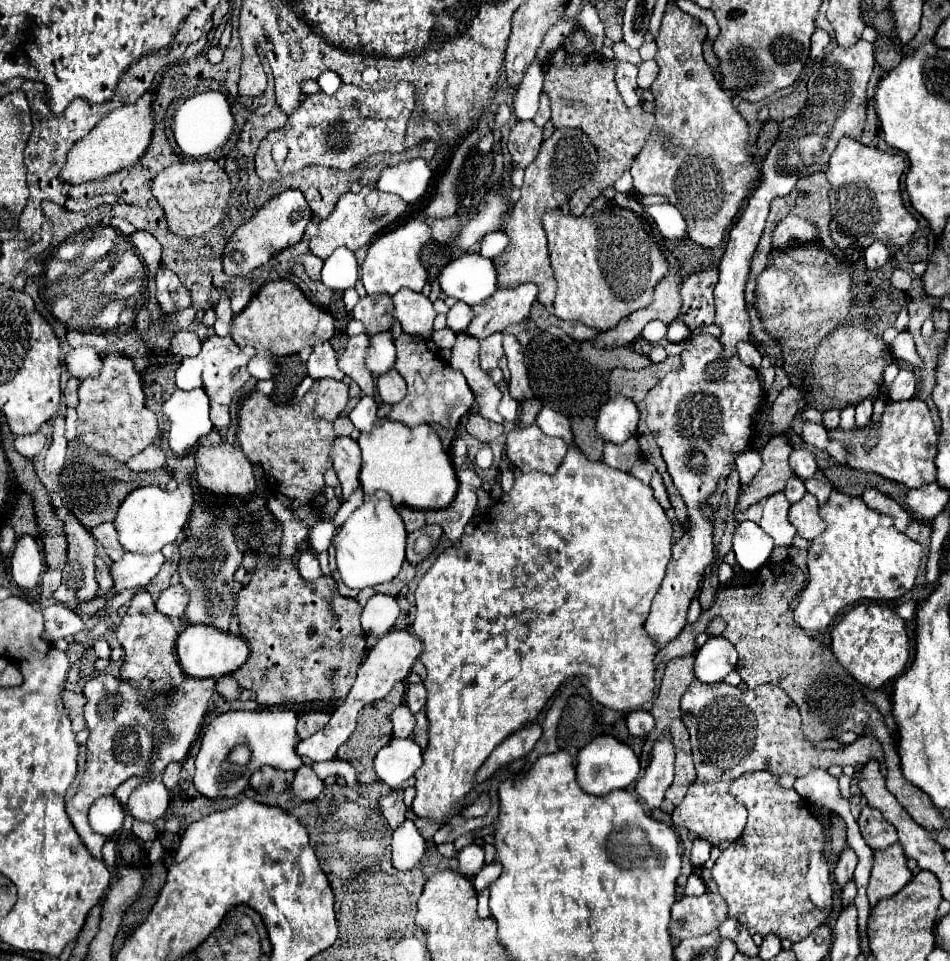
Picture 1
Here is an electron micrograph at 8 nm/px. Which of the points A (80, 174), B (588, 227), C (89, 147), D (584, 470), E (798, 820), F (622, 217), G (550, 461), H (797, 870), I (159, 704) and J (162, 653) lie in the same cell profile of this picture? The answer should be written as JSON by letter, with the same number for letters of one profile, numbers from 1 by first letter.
{"A":1,"B":2,"C":1,"D":3,"E":4,"F":2,"G":5,"H":4,"I":6,"J":7}

